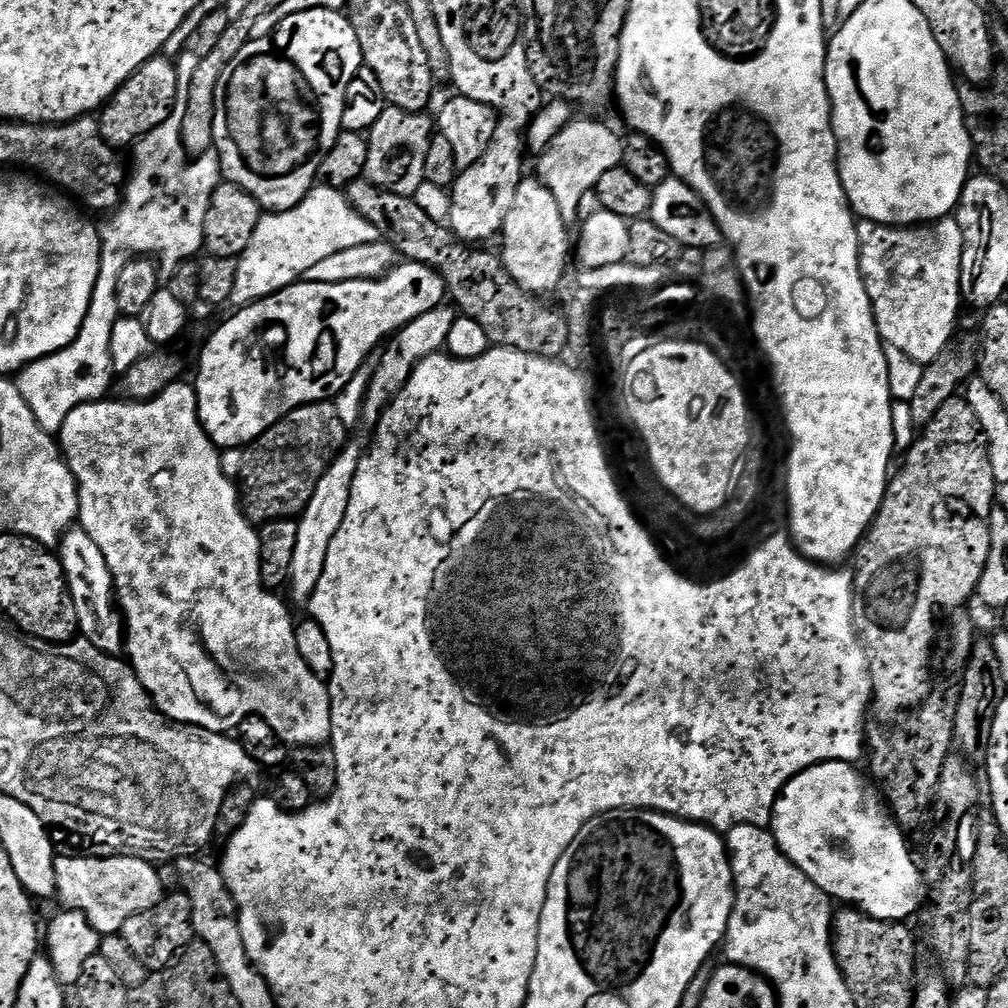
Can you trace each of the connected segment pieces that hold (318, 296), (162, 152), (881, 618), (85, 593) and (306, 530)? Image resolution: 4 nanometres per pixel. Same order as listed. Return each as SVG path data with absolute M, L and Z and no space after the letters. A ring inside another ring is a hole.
M400 262L391 272L375 280L336 278L331 282L297 282L233 311L233 316L218 325L216 333L205 342L200 369L194 379L198 414L206 434L221 450L243 449L294 409L336 398L332 396L347 389L356 373L365 367L364 359L387 336L395 337L416 316L434 310L445 300L444 277L431 264ZM404 280L412 280L412 300Z
M188 49L177 56L178 96L170 117L133 145L130 175L127 177L122 199L115 209L116 217L101 223L99 227L100 273L92 295L92 304L88 308L82 330L76 335L76 341L54 354L34 361L33 364L27 364L18 373L18 383L42 430L59 433L70 410L80 404L91 404L94 400L105 399L109 395L108 387L111 384L113 387L110 338L118 317L116 287L121 268L137 258L158 256L156 260L161 273L170 276L179 265L197 257L196 254L204 248L206 213L214 190L222 182L220 156L212 149L200 157L195 157L190 162L192 164L177 177L175 166L164 161L185 157L181 142L182 121L186 114L190 79L193 78L199 61L200 56ZM166 194L162 202L162 196Z
M953 398L944 403L942 410L938 410L934 418L928 424L923 425L922 431L915 437L903 460L904 465L901 466L900 473L897 476L895 473L889 479L888 489L884 492L884 501L880 503L876 517L872 520L864 539L861 540L860 547L854 553L856 568L854 567L852 582L856 633L860 635L860 642L864 646L864 653L868 659L874 708L875 711L877 708L884 716L897 715L896 717L907 713L909 710L919 708L928 698L930 691L928 667L932 664L931 648L932 643L936 640L936 615L939 612L952 612L955 608L962 607L968 599L973 599L976 596L976 587L982 578L982 570L986 570L986 558L990 558L990 518L992 517L992 509L997 503L996 491L998 491L996 479L990 470L988 443L984 441L984 431L980 428L974 410L970 410L967 399L964 398Z
M79 526L68 529L58 545L60 565L74 598L74 610L78 610L79 635L90 641L98 650L111 656L120 656L126 648L126 625L116 598L116 583L110 566L106 566L106 554L98 550L94 538Z
M356 437L349 439L348 443L333 457L326 474L319 479L310 502L297 521L299 526L297 545L294 546L293 565L290 566L288 583L291 598L289 601L294 606L296 604L300 608L305 607L310 597L313 596L314 590L317 589L318 581L322 578L322 572L325 570L330 542L334 540L334 536L341 529L343 519L346 518L346 509L350 502L350 489L358 470L358 463L361 462L367 448L366 440L363 441Z

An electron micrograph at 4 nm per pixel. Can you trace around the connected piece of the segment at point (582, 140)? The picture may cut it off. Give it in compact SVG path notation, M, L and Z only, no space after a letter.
M573 119L550 142L550 146L539 157L539 179L543 180L554 198L558 198L558 210L562 210L564 219L572 222L577 219L576 211L582 194L595 189L598 178L606 170L621 167L624 158L624 145L621 137L616 137L612 128L599 124L596 120Z

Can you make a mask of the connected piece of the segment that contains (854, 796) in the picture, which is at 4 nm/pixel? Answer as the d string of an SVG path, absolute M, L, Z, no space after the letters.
M827 760L810 766L797 774L772 808L770 831L776 837L778 846L801 870L833 901L844 906L855 906L868 916L879 920L907 921L926 900L926 885L922 868L912 861L912 852L904 841L905 829L896 823L877 785L867 775L859 772L856 764L841 760Z

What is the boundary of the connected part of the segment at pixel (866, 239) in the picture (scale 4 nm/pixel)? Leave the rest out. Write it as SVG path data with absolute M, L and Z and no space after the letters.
M945 218L930 224L891 228L888 224L860 220L856 233L862 278L881 340L887 346L898 346L902 354L910 354L914 362L934 363L953 343L952 331L962 307L963 234L959 222Z

